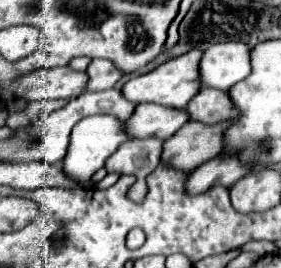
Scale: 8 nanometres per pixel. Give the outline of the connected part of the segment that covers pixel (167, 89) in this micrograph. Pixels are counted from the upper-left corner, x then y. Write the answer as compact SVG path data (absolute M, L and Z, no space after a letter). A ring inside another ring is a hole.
M199 49L187 51L181 57L169 59L167 63L159 65L157 69L129 79L121 87L123 97L127 97L127 101L135 101L135 103L157 103L157 105L171 105L173 109L183 109L189 103L189 99L199 91L199 59L201 59Z

